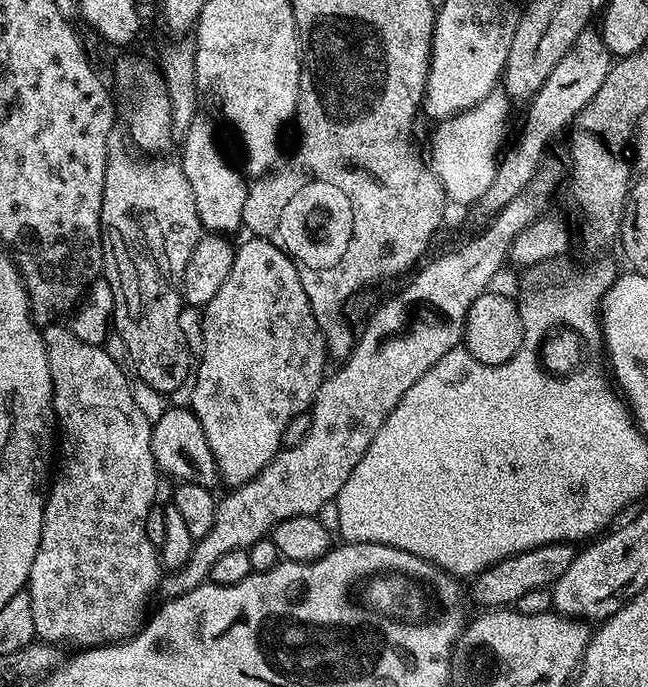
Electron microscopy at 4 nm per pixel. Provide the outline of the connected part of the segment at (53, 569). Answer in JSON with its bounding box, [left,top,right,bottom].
[26,322,162,646]

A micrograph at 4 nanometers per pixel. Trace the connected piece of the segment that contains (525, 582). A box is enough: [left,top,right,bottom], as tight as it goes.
[470,543,577,610]

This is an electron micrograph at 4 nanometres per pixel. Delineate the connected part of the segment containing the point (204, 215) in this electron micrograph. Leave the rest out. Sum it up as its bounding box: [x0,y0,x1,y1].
[178,114,249,234]

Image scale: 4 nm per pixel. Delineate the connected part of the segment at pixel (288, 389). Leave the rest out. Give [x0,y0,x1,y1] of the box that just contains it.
[190,238,330,486]

